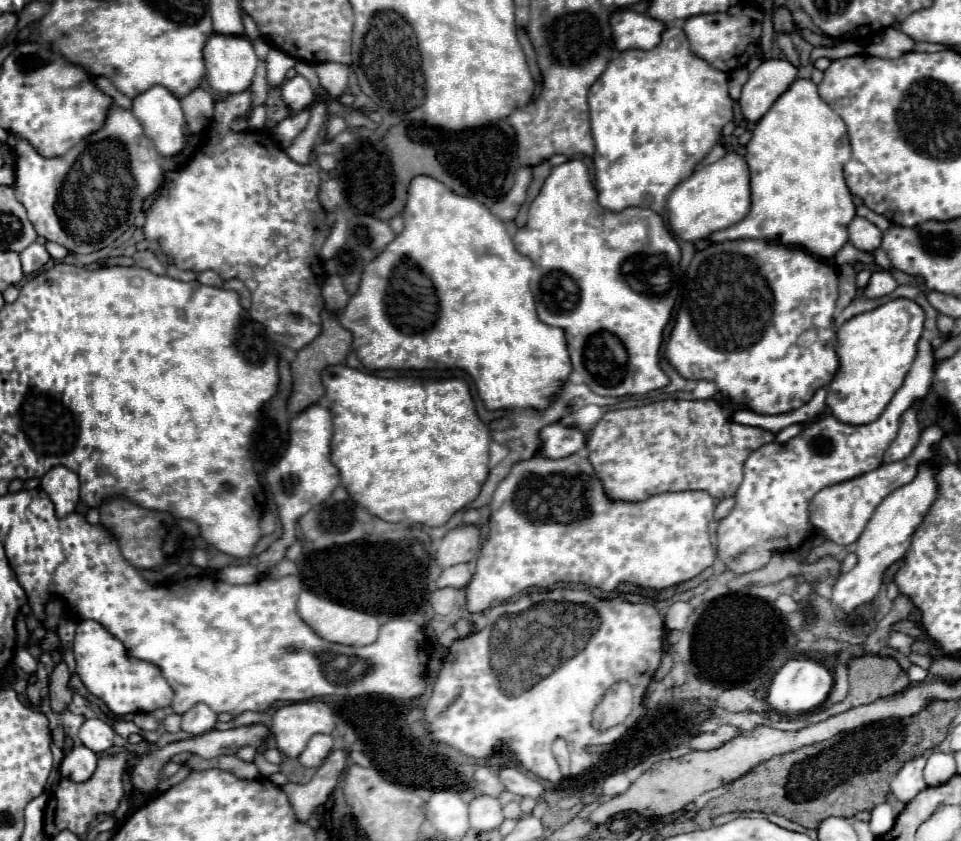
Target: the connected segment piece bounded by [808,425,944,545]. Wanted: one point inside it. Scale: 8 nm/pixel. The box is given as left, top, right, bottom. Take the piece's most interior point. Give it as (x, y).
(839, 513)

